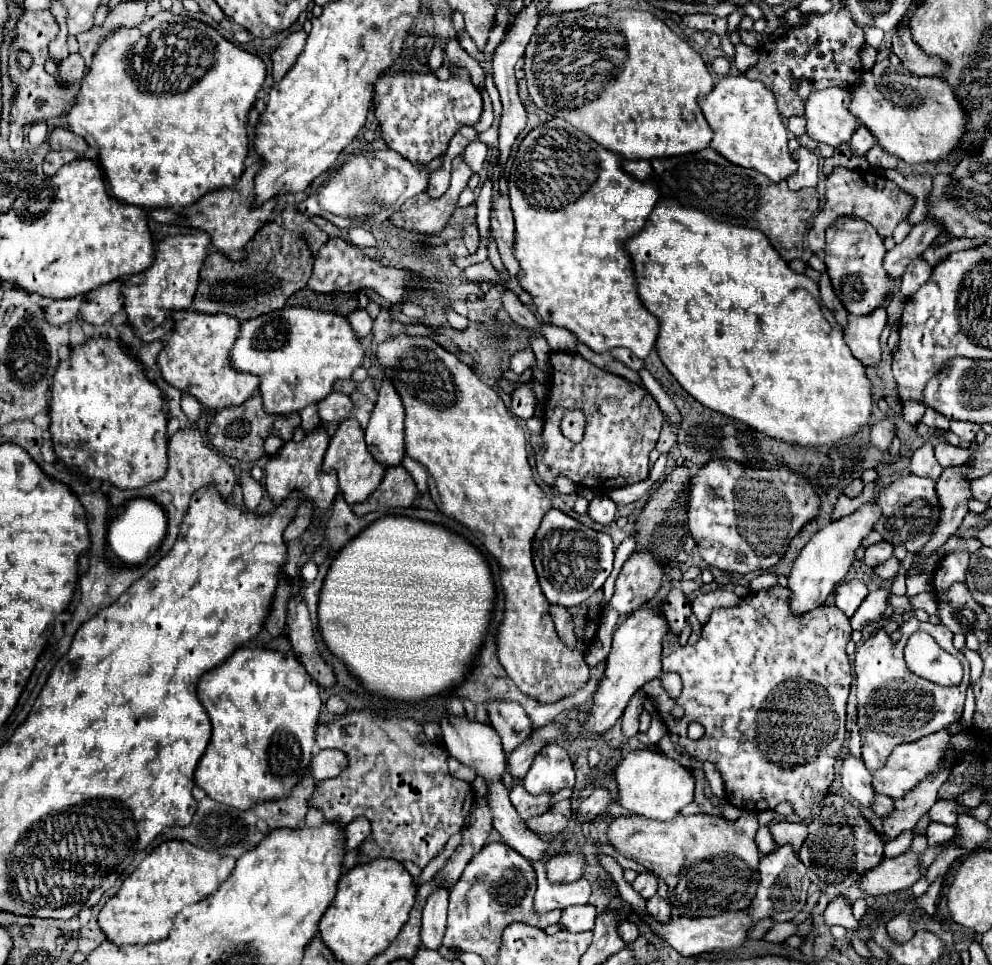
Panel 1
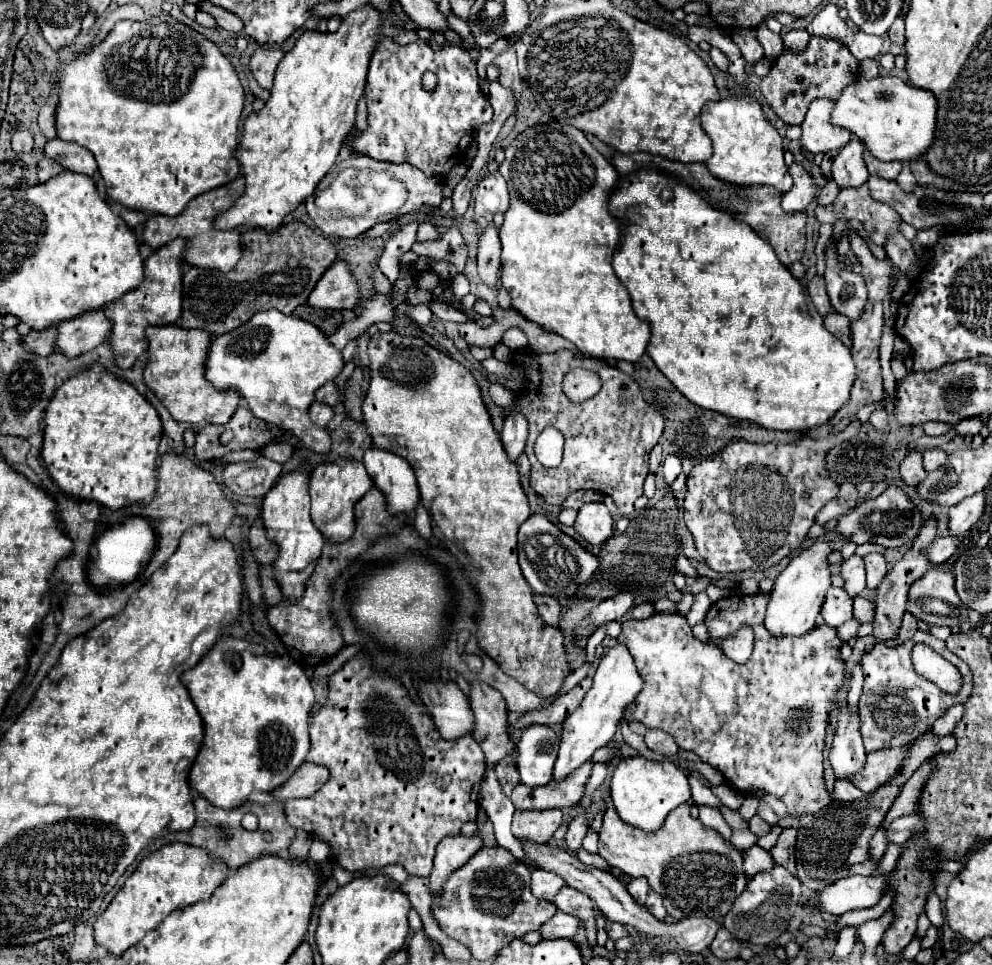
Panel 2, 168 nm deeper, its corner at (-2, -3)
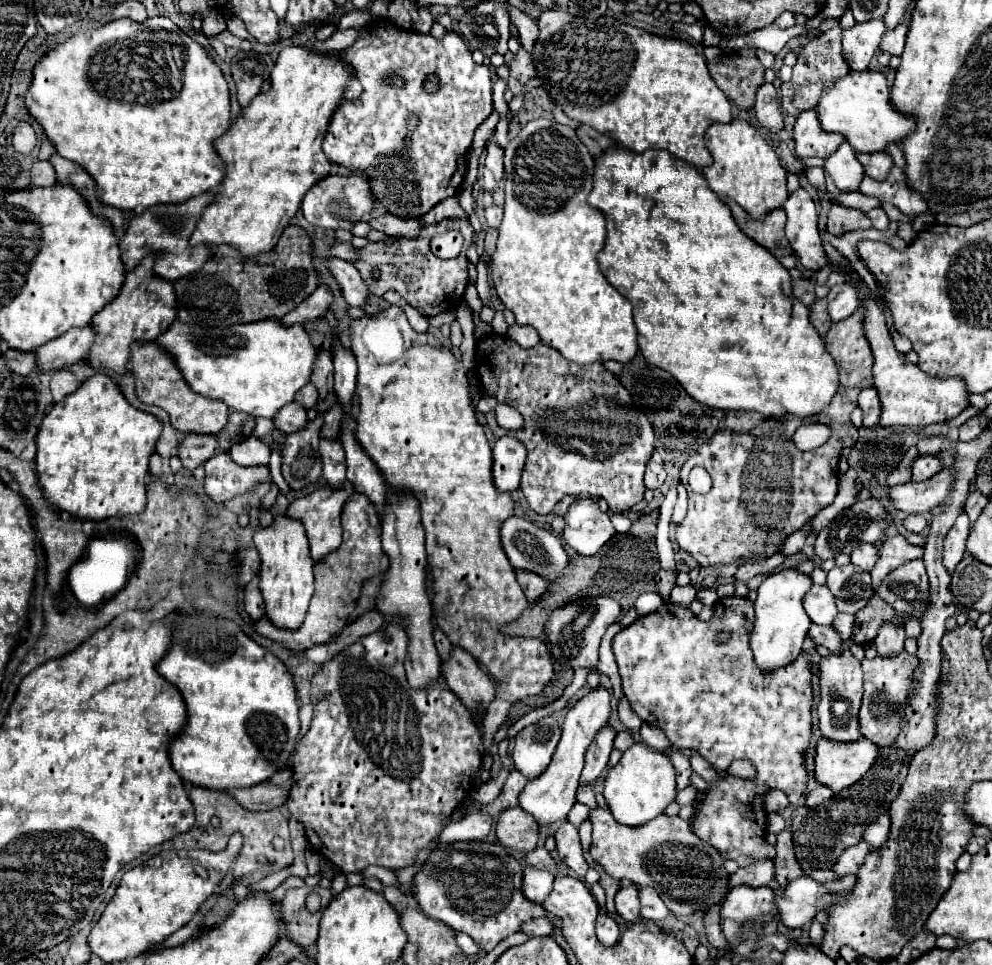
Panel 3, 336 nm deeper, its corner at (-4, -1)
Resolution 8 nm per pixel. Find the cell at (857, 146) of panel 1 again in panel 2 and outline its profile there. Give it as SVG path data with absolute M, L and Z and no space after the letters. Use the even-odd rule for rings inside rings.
M851 138L851 142L837 154L833 162L833 178L843 188L847 186L861 186L867 182L867 168L863 160L865 144L859 138Z

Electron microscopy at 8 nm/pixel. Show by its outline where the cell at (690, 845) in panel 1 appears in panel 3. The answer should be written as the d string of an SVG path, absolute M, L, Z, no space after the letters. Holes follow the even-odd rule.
M595 808L589 812L587 820L593 824L591 858L613 878L627 878L635 886L657 888L661 900L675 916L691 916L693 912L707 910L729 892L729 874L723 868L721 854L691 834L689 822L679 816L659 814L647 824L631 828L615 822L609 810Z

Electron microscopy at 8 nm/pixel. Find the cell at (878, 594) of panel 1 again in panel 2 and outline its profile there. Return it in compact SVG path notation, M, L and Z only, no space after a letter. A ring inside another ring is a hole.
M851 618L849 622L845 622L843 626L839 626L837 628L837 632L839 632L839 636L841 636L841 640L843 642L847 642L847 640L851 640L851 638L855 638L857 636L857 632L859 632L859 628L863 626L863 622L861 620L857 620L857 618Z

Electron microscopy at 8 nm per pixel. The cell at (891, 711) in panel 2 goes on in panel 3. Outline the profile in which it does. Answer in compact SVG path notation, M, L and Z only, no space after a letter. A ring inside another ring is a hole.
M901 652L895 658L873 658L863 660L863 674L865 674L865 694L859 708L859 732L863 738L871 740L877 746L887 746L893 742L895 734L899 734L903 702L913 684L913 670L915 670L915 656Z

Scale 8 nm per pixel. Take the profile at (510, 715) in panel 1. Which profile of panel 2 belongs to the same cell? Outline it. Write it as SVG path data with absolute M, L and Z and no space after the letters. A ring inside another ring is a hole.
M473 682L469 700L473 704L473 712L477 714L475 740L485 752L487 768L493 768L515 750L515 740L509 734L505 698L495 688L483 682Z

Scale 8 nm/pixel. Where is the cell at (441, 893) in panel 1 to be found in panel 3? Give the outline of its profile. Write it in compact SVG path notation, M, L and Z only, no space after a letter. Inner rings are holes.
M471 812L459 820L449 822L439 840L441 842L469 842L469 840L483 840L493 826L493 816L487 812Z

